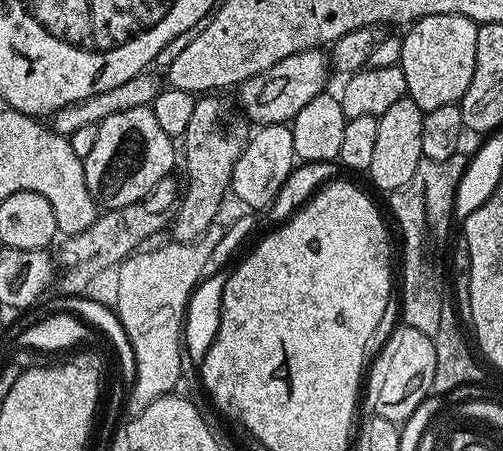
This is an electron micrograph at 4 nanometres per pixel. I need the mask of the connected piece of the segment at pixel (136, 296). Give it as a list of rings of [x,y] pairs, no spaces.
[[[216,222],[208,226],[195,240],[180,240],[170,242],[164,248],[155,248],[152,252],[140,250],[117,266],[119,277],[115,280],[115,304],[113,311],[119,316],[121,326],[133,346],[135,355],[135,385],[129,390],[127,408],[131,416],[141,414],[145,406],[157,402],[157,398],[174,393],[179,384],[179,375],[185,365],[183,344],[183,323],[186,318],[187,304],[190,296],[203,280],[205,273],[211,267],[211,259],[219,248],[219,243],[228,239],[228,229],[222,223]]]

